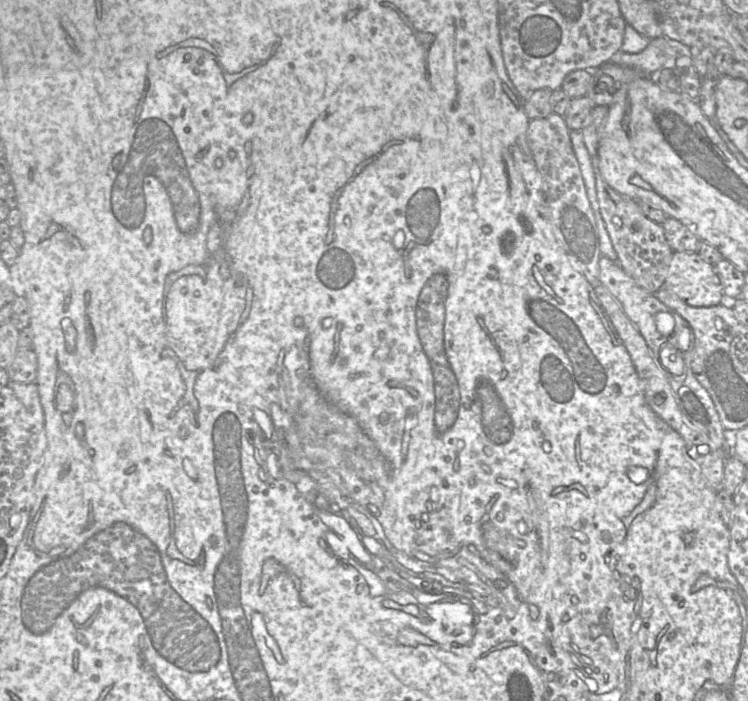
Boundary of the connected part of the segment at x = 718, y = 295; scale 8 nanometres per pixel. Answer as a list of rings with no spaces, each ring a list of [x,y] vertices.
[[[674,251],[668,268],[664,286],[676,294],[682,301],[693,307],[710,307],[721,304],[724,297],[721,284],[712,281],[714,265],[705,261],[699,253]]]

